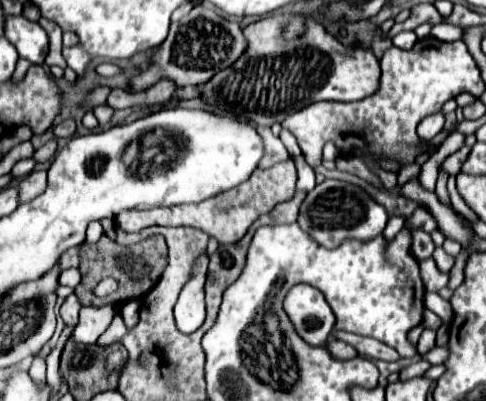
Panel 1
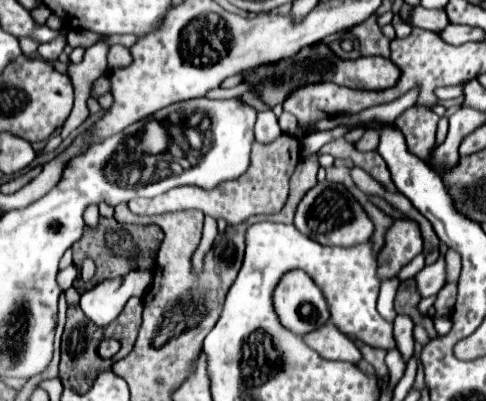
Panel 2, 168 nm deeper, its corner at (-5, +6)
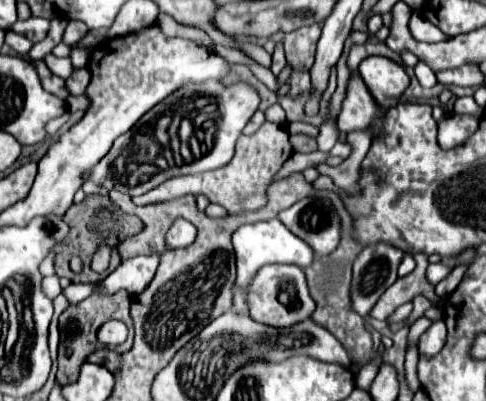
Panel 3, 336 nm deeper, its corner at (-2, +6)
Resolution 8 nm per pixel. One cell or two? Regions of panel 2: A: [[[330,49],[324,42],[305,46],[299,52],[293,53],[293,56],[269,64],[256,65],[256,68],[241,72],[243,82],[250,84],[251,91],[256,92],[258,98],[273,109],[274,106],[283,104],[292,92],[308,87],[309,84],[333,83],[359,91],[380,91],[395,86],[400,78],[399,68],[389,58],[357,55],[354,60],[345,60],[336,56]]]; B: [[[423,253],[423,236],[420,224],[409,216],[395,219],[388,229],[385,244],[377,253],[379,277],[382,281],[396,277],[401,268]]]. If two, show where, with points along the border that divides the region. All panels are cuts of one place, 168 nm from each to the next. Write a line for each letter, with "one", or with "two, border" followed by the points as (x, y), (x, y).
A: one
B: one

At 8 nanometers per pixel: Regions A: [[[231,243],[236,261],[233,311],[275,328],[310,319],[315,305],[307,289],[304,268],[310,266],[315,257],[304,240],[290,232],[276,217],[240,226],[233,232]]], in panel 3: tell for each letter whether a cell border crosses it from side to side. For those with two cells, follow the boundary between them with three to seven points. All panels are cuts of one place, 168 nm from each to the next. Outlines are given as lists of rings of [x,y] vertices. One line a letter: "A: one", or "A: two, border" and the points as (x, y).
A: two, border (303, 269), (293, 263), (280, 262), (261, 266), (250, 277), (243, 289), (248, 314)

